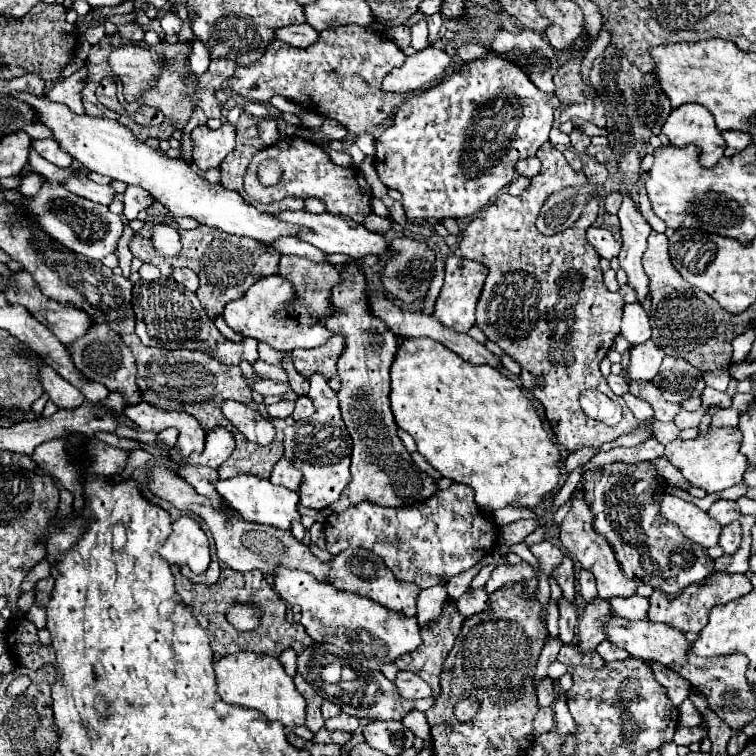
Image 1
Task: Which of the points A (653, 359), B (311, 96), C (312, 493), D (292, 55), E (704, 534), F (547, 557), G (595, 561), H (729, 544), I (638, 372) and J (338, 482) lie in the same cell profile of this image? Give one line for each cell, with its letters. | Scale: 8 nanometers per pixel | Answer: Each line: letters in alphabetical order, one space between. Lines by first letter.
A I
B D
C J
E
F
G
H

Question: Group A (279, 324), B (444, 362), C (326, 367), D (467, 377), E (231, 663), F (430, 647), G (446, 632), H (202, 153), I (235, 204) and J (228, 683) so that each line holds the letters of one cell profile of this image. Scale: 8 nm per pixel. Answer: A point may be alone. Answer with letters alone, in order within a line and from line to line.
A
B D
C
E J
F G
H
I

